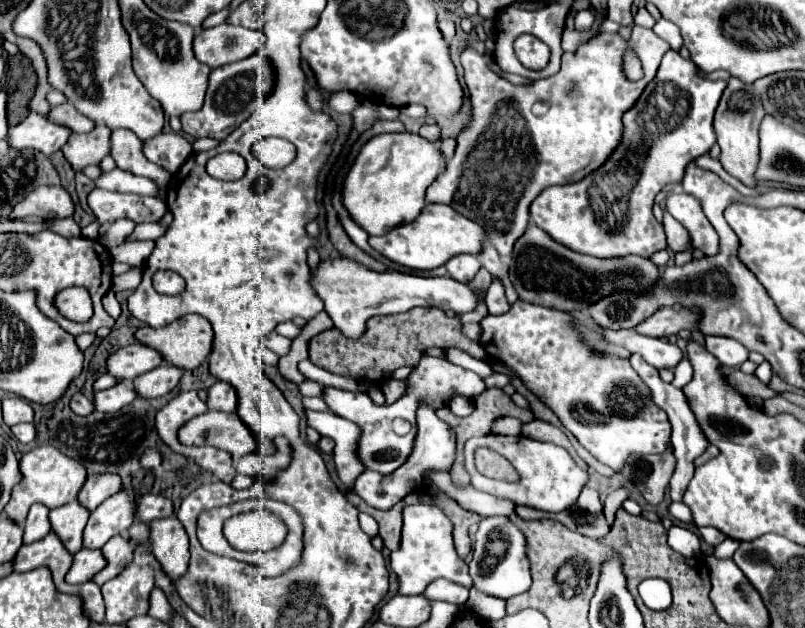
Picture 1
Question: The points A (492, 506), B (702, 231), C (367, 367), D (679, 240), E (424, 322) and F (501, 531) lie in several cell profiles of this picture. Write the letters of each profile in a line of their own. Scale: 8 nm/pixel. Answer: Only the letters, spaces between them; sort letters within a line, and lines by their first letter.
A
B
C E
D
F

